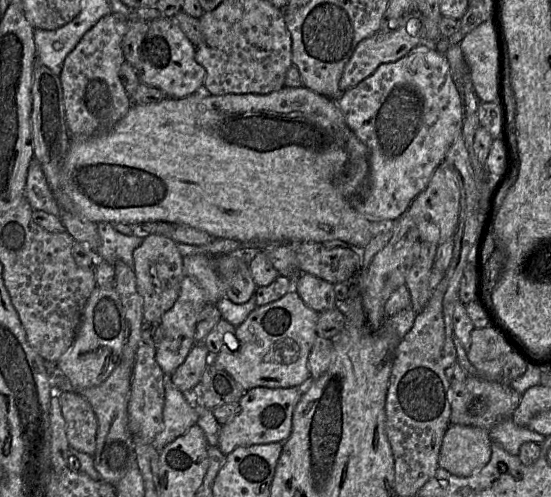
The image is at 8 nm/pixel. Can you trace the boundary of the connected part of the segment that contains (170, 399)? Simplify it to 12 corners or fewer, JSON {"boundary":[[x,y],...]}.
{"boundary":[[164,375],[164,447],[197,425],[195,404]]}

